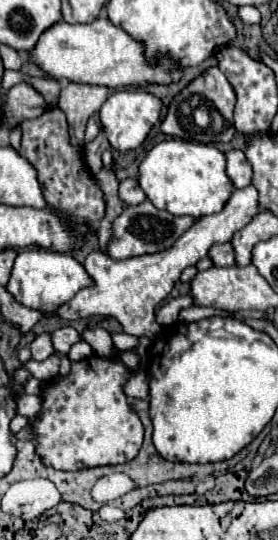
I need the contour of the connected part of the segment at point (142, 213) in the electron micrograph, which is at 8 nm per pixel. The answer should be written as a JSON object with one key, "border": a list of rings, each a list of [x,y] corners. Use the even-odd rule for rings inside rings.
{"border":[[[143,201],[141,205],[125,207],[119,217],[115,217],[111,229],[113,235],[107,243],[107,255],[115,261],[137,257],[137,255],[149,255],[149,253],[159,253],[167,247],[171,247],[197,219],[191,219],[189,215],[177,217],[171,215],[169,211],[159,211],[151,201]]]}

